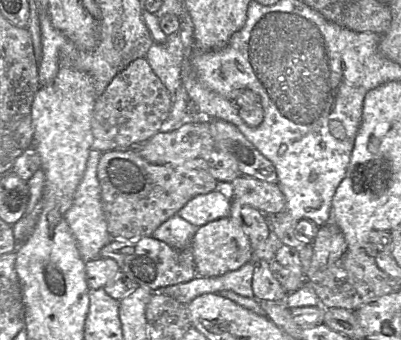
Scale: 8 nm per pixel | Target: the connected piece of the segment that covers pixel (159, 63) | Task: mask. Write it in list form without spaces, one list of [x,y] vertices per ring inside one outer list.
[[[177,32],[167,36],[164,43],[153,43],[145,59],[172,97],[181,84],[182,62],[188,50]]]

